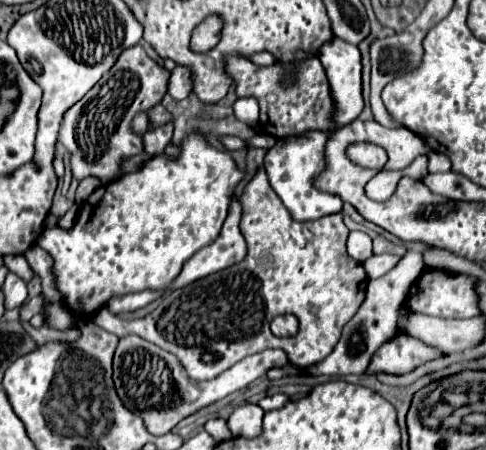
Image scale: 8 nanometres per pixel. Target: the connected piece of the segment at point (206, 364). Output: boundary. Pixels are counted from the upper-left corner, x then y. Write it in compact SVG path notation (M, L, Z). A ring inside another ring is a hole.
M263 168L257 170L251 184L245 188L241 196L241 206L243 206L243 218L239 228L245 240L249 242L249 254L243 260L243 264L235 264L227 270L205 276L185 288L173 290L151 314L143 318L123 320L111 314L107 308L101 308L101 312L93 316L93 322L99 328L119 338L137 334L143 340L175 354L183 364L183 368L187 370L187 374L195 380L213 380L215 376L219 376L221 372L243 360L245 356L263 352L267 348L283 348L287 352L288 361L299 368L307 368L325 360L339 342L343 326L353 318L353 314L361 306L369 282L365 276L365 268L347 254L349 230L345 228L341 214L323 216L313 222L293 220L289 210L279 200L279 196L271 190ZM311 308L317 308L317 314L313 314ZM279 314L297 316L301 326L295 336L275 338L271 334L269 324Z

